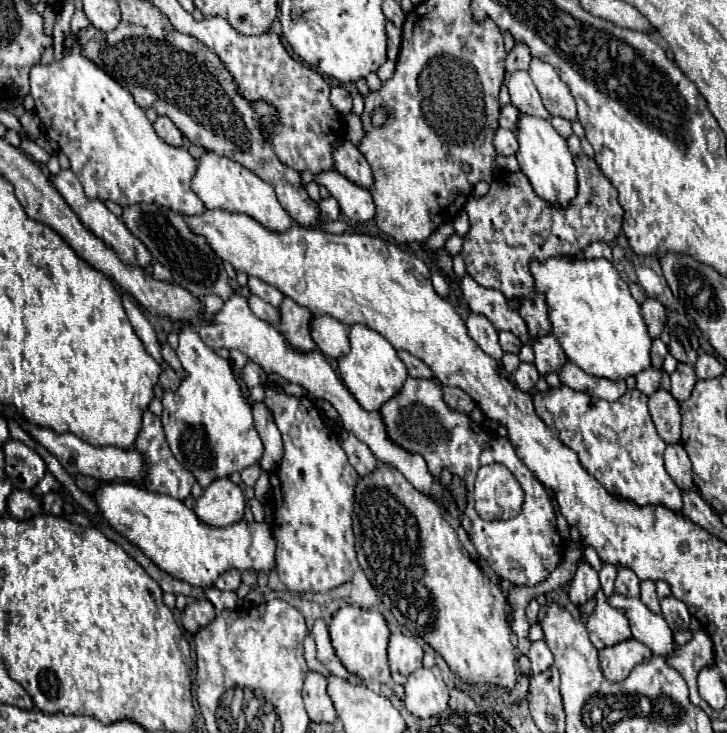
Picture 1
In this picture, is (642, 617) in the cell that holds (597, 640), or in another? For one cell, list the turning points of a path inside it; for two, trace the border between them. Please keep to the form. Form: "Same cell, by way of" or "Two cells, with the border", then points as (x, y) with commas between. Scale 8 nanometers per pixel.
Two cells, with the border (607, 599), (607, 602), (613, 608), (619, 609), (620, 611), (623, 611), (625, 613), (627, 620), (630, 624), (632, 637)

